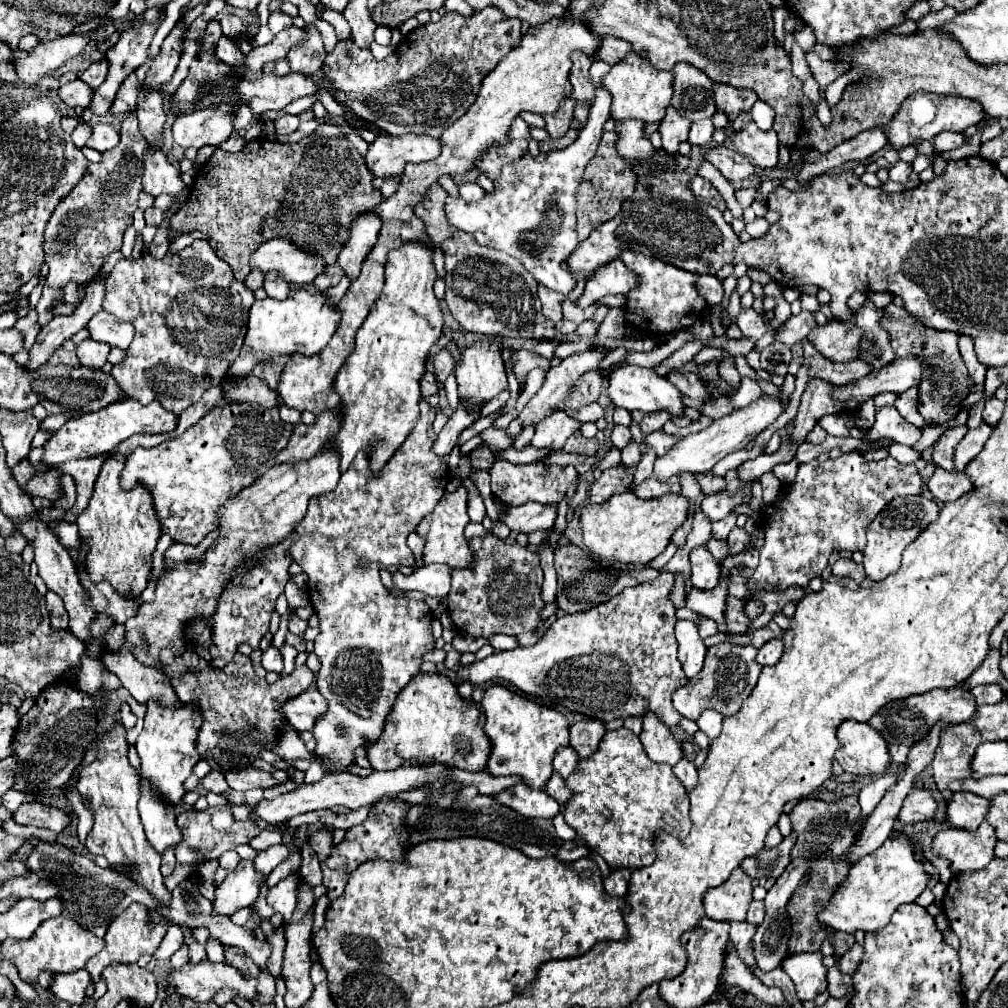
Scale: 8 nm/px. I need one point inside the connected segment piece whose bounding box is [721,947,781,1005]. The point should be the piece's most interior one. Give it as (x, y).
(736, 972)

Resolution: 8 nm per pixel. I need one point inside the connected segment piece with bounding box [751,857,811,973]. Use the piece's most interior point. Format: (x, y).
(770, 947)

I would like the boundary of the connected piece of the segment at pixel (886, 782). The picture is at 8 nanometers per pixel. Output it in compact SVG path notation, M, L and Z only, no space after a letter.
M887 773L875 781L871 781L869 785L865 785L859 793L859 805L863 809L863 817L869 817L875 809L875 805L881 801L881 797L885 795L885 791L897 781L897 777L893 773Z

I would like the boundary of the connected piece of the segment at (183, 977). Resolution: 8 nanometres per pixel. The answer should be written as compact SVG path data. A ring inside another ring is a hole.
M207 959L197 965L187 963L181 969L173 969L167 975L167 985L177 995L205 1003L211 1001L211 997L223 987L235 989L239 997L249 1001L257 995L257 977L243 977L235 967L227 963L211 963Z

